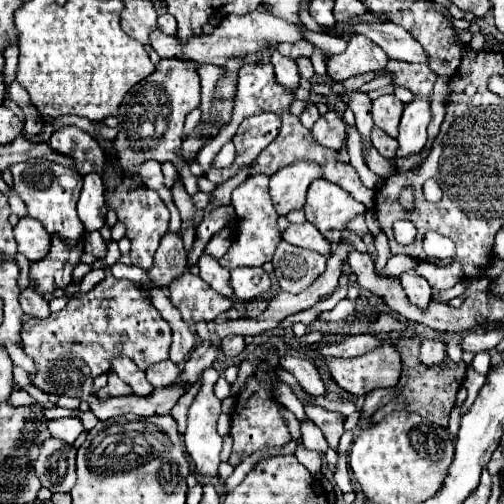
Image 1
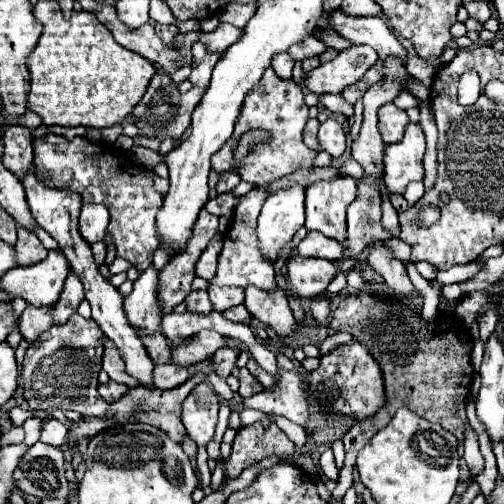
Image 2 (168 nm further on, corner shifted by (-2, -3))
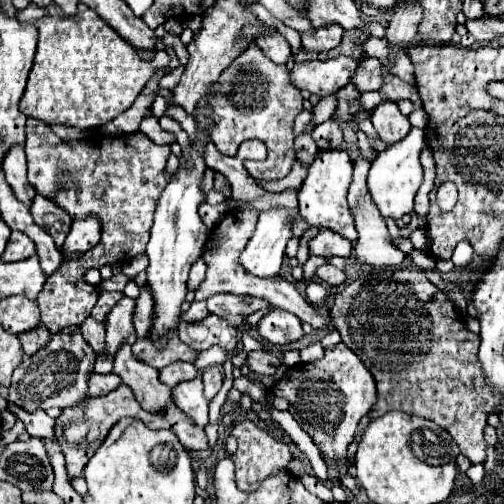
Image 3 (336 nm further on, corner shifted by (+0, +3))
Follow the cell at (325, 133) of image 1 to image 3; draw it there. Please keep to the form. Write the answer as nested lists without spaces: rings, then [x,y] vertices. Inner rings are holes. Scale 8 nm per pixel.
[[[331,118],[331,120],[325,120],[323,124],[315,126],[313,132],[311,132],[315,144],[319,150],[335,150],[341,146],[343,142],[343,132],[341,132],[341,126]]]

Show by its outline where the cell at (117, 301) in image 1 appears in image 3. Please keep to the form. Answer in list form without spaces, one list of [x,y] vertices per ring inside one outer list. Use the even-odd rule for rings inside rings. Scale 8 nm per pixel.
[[[69,326],[69,330],[63,330],[61,334],[53,334],[49,344],[43,346],[37,354],[25,356],[21,366],[15,370],[11,386],[7,388],[7,402],[15,402],[17,406],[25,408],[27,412],[33,410],[47,410],[51,406],[67,408],[75,406],[77,402],[83,402],[87,380],[93,374],[93,362],[97,354],[91,350],[91,346],[81,338],[79,328]]]

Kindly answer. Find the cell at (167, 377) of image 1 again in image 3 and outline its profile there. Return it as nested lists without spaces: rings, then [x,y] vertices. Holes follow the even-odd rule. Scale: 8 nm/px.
[[[175,362],[175,364],[169,364],[163,370],[159,370],[161,382],[167,384],[169,388],[173,388],[173,386],[177,386],[181,382],[193,380],[197,376],[199,376],[199,370],[191,362]]]

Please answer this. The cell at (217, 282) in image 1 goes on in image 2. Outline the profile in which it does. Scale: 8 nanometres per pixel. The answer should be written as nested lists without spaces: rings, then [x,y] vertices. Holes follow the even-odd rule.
[[[209,284],[209,298],[217,312],[225,312],[231,306],[243,304],[243,290],[237,286],[217,286]]]

